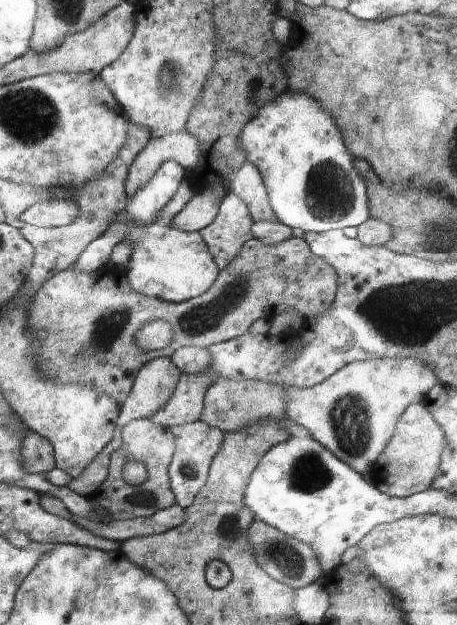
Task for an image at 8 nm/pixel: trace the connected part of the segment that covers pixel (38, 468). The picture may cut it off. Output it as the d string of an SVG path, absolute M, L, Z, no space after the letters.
M31 432L25 442L23 442L23 450L21 450L21 468L29 474L42 474L56 468L56 456L53 444L49 444L49 440L41 438L39 434Z

